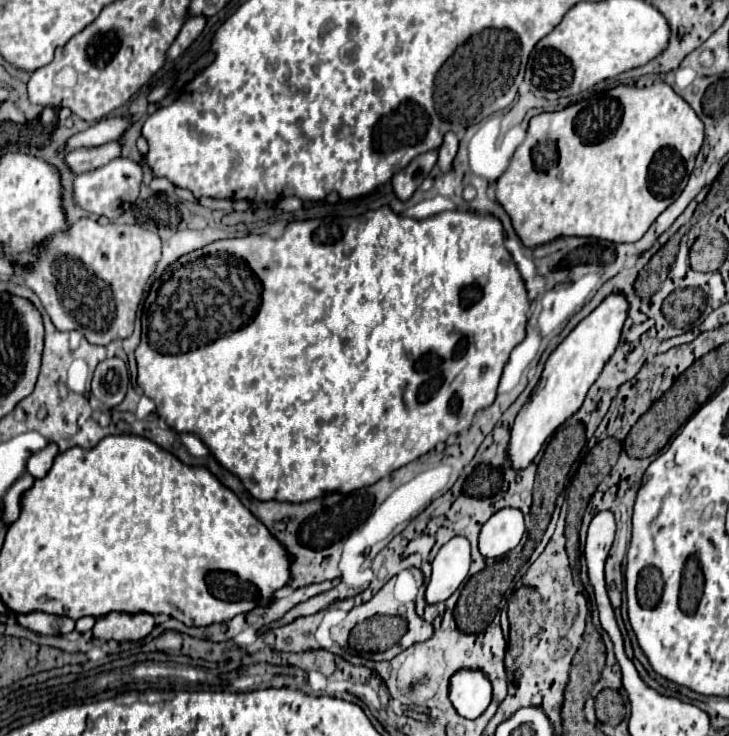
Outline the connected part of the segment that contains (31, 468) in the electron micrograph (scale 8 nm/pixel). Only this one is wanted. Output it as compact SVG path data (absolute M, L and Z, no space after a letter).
M49 443L45 449L41 449L41 451L37 451L37 453L33 453L33 455L29 457L29 461L27 461L27 471L29 471L35 479L43 479L43 477L49 473L49 469L53 467L53 461L55 461L57 453L59 453L57 445L55 445L55 443Z

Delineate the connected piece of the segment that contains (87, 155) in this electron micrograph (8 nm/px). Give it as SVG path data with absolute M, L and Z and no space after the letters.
M111 141L111 143L95 147L95 149L71 151L65 155L65 163L73 175L81 175L81 173L99 169L117 157L119 157L119 141Z

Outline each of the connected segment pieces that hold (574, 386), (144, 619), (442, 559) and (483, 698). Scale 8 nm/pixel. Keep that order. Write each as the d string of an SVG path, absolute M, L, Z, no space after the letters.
M619 293L609 295L551 353L551 357L545 363L545 369L543 369L539 383L535 385L527 403L521 407L517 419L515 419L515 425L511 429L511 441L509 441L507 457L509 457L511 467L515 471L521 471L527 465L531 465L531 461L537 457L537 453L541 451L545 441L563 423L567 423L567 419L571 419L579 411L579 407L585 401L589 387L597 381L603 365L609 361L609 357L613 355L613 351L619 343L625 317L627 317L625 297Z
M109 613L107 617L99 617L92 629L94 638L109 641L141 641L145 639L155 627L153 615L139 613L139 615L121 615Z
M453 537L447 541L433 559L433 573L425 589L425 601L429 605L447 601L467 579L469 565L469 541L465 537Z
M459 671L451 677L449 699L459 715L477 719L491 703L491 683L479 671Z

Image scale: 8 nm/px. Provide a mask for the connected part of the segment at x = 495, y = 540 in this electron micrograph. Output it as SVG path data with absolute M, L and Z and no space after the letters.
M511 507L501 509L483 525L479 535L479 551L487 559L501 557L519 545L523 533L523 513Z

